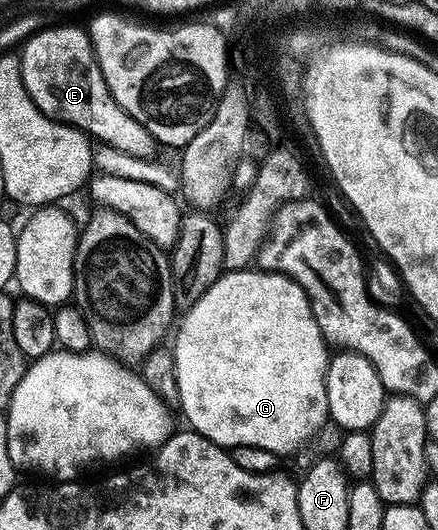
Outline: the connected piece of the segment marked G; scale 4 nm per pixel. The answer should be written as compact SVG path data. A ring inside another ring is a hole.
M256 268L234 269L222 272L218 279L200 299L184 310L185 317L176 326L177 338L171 342L173 362L177 373L177 401L189 420L188 428L194 433L203 435L209 441L233 450L235 447L259 447L263 451L271 451L278 455L293 453L301 449L324 425L329 421L329 404L327 403L327 387L325 386L325 372L329 369L330 350L327 348L325 336L319 331L319 323L309 305L309 296L291 278L284 277L281 273L258 271Z

